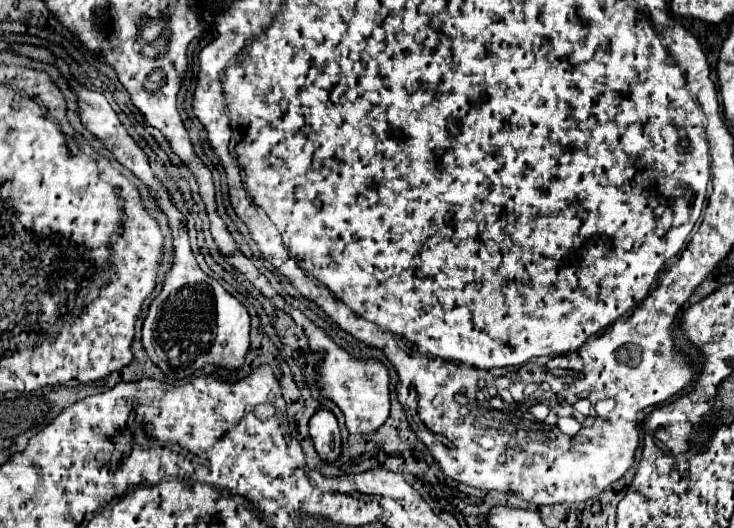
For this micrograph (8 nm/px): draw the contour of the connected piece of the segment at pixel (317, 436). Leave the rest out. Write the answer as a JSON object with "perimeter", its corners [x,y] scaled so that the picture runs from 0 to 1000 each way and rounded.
{"perimeter":[[[433,775],[422,790],[422,828],[441,873],[455,873],[463,862],[463,813],[452,778]]]}

